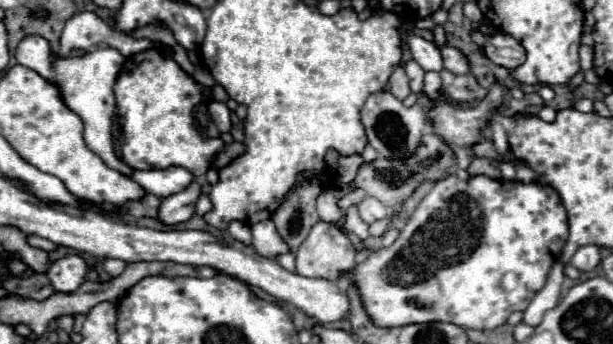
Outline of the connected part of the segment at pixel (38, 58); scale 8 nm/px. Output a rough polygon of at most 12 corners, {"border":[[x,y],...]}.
{"border":[[44,38],[18,44],[18,64],[58,84],[84,122],[86,146],[112,170],[114,84],[124,56],[114,48],[52,58]]}

